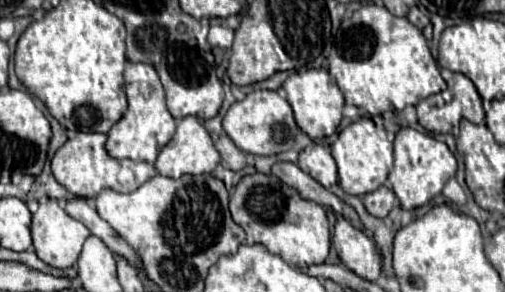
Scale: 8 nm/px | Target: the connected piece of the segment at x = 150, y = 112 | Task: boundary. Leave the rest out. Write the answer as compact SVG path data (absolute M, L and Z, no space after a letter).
M128 62L126 70L124 70L124 78L126 78L128 110L112 126L112 130L108 132L106 150L116 160L128 158L128 160L142 160L142 162L154 164L158 152L174 136L176 120L172 118L172 114L166 108L164 88L162 88L160 78L158 78L158 74L156 74L156 70L154 70L152 64L142 64L142 62L140 64L134 64L134 62Z

